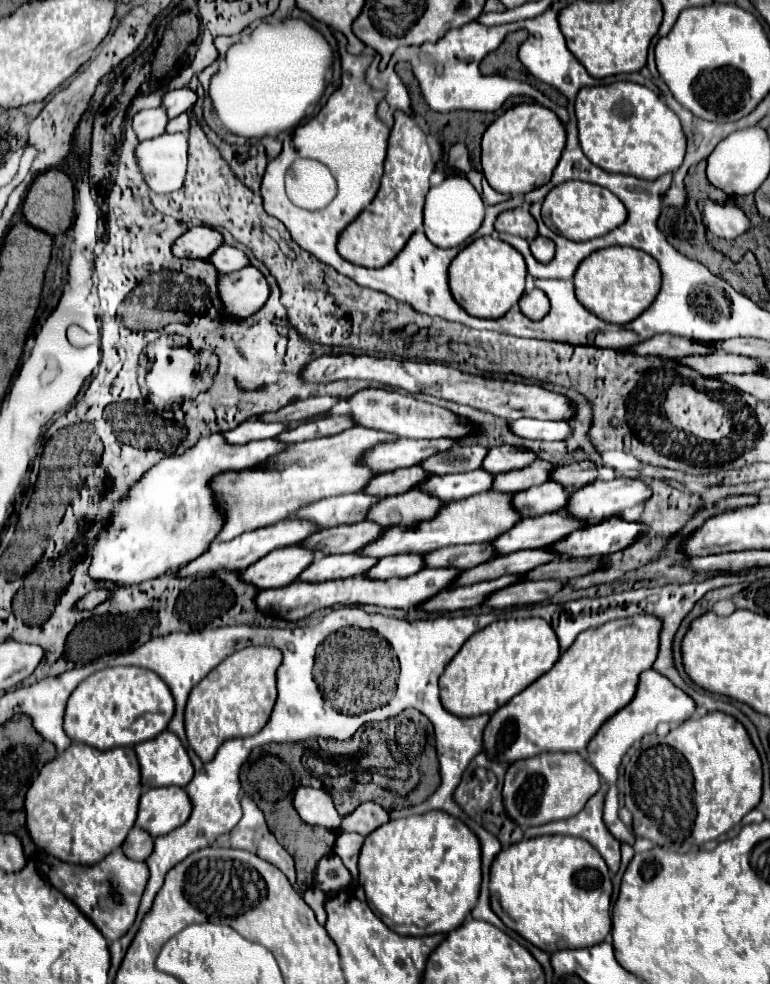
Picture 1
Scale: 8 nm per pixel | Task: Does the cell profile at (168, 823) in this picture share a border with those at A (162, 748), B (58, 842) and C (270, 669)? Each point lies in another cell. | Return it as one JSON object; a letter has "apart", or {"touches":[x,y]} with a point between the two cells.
{"A":{"touches":[164,786]},"B":{"touches":[136,808]},"C":"apart"}

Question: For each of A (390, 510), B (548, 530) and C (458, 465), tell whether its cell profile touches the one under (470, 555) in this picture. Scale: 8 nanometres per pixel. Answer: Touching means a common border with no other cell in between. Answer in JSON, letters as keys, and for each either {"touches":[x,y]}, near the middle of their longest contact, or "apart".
{"A":"apart","B":{"touches":[495,548]},"C":"apart"}

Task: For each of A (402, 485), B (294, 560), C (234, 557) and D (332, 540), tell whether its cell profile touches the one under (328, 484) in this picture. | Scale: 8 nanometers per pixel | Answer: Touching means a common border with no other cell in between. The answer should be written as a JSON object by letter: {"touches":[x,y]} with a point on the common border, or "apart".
{"A":{"touches":[371,480]},"B":"apart","C":{"touches":[253,530]},"D":"apart"}

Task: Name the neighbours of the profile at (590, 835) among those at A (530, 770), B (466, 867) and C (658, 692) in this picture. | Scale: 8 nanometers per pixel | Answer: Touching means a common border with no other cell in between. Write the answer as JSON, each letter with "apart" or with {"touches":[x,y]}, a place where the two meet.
{"A":{"touches":[565,818]},"B":"apart","C":{"touches":[602,813]}}

